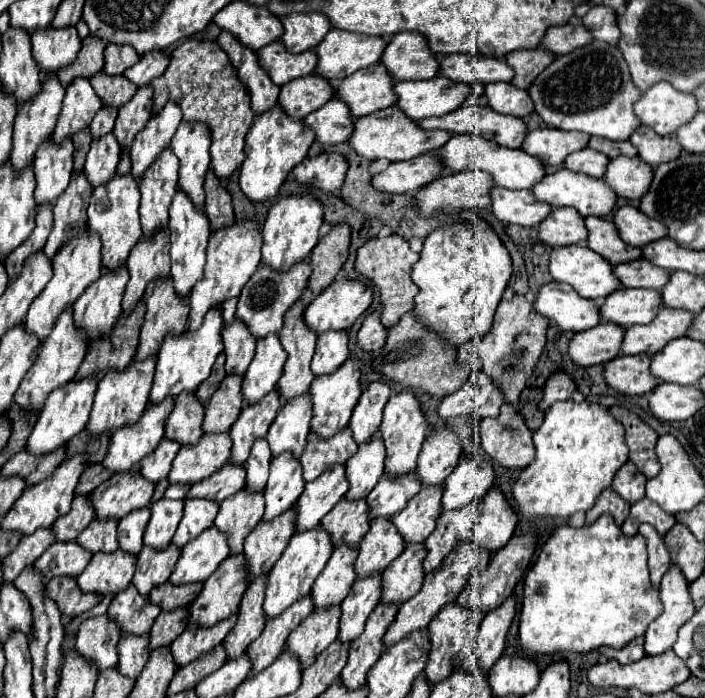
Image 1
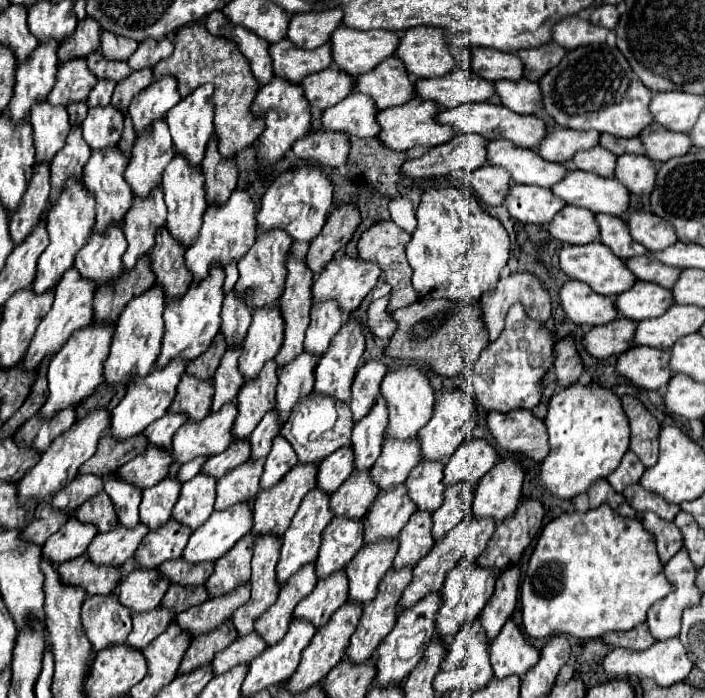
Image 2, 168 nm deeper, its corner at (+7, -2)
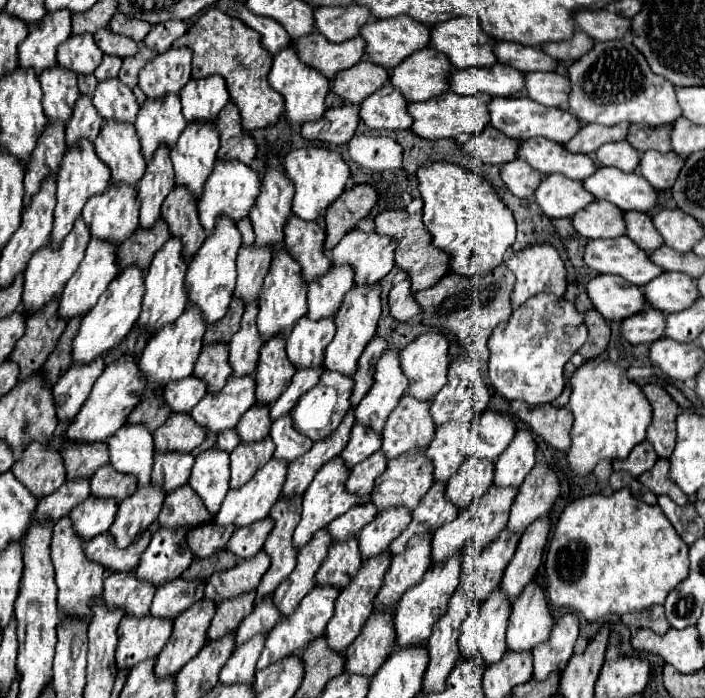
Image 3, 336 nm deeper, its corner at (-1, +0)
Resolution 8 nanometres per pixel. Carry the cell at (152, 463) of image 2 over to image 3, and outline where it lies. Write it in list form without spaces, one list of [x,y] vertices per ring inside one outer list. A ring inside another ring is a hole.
[[[174,413],[168,421],[154,431],[154,447],[158,451],[190,453],[204,441],[206,433],[190,421],[190,413]]]

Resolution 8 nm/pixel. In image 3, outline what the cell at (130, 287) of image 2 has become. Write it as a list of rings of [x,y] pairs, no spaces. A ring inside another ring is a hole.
[[[158,219],[158,225],[154,229],[142,229],[138,227],[138,233],[130,237],[130,241],[122,241],[118,245],[118,265],[120,269],[128,265],[142,265],[144,269],[150,265],[154,253],[162,247],[162,243],[170,237],[166,221]]]

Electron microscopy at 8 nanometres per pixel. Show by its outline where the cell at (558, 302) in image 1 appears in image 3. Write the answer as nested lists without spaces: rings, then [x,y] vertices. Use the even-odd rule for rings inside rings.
[[[598,275],[586,285],[588,297],[598,313],[608,321],[624,321],[646,307],[642,289],[614,275]]]

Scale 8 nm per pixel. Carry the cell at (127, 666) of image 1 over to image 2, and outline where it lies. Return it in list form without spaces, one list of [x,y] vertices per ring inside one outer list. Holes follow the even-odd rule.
[[[156,607],[150,613],[140,613],[140,615],[132,615],[132,631],[126,639],[126,645],[130,645],[136,651],[144,651],[162,631],[166,631],[166,627],[170,625],[172,615],[168,609],[160,609]]]

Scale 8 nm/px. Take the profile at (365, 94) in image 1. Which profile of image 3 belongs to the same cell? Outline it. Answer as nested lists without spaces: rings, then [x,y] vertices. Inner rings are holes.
[[[424,47],[392,69],[390,83],[398,87],[408,101],[426,101],[450,89],[446,77],[454,67],[448,57],[432,47]]]

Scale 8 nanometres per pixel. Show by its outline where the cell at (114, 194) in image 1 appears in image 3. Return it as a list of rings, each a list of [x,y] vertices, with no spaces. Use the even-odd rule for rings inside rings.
[[[104,121],[98,141],[94,141],[98,157],[112,169],[112,181],[136,185],[146,169],[142,157],[142,145],[138,141],[134,125],[122,125],[122,121]]]

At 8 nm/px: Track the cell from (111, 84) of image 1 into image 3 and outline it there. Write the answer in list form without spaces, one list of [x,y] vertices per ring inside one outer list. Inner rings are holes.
[[[100,29],[98,33],[94,33],[94,41],[98,43],[98,47],[108,53],[108,55],[118,55],[118,57],[130,57],[138,51],[138,45],[134,41],[130,41],[130,37],[122,37],[116,33],[110,33],[108,29]]]

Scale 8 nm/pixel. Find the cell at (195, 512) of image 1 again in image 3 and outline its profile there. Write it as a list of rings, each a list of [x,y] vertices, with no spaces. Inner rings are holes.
[[[210,447],[196,457],[188,483],[204,501],[208,513],[214,515],[218,513],[222,499],[230,489],[228,481],[230,481],[228,453],[218,447]]]

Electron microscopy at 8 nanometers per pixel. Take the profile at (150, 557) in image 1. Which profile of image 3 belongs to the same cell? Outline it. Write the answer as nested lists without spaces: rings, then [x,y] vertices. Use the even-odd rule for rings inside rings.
[[[186,483],[184,489],[174,489],[168,493],[160,511],[160,527],[198,527],[204,521],[210,521],[210,513],[206,513],[206,505],[198,501],[198,495]]]

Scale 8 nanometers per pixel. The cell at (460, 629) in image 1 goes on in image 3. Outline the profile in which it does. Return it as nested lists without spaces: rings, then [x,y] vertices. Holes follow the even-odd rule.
[[[504,529],[500,537],[496,537],[492,543],[488,543],[486,549],[482,549],[474,567],[472,563],[466,563],[466,569],[460,573],[460,587],[464,591],[474,591],[476,603],[482,603],[490,595],[490,591],[500,585],[504,569],[514,557],[518,541],[520,537],[514,537],[514,533],[506,533]]]

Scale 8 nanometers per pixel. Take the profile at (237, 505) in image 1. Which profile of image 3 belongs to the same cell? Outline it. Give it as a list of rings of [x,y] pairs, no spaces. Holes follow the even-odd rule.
[[[266,437],[264,441],[258,443],[246,443],[246,445],[238,445],[232,453],[230,453],[230,487],[238,489],[242,487],[264,463],[268,463],[274,455],[274,441],[270,441],[270,437]]]

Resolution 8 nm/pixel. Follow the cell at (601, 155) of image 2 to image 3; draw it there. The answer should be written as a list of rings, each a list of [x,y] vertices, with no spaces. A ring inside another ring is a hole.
[[[618,141],[618,143],[606,143],[606,145],[602,145],[594,153],[594,157],[596,157],[598,165],[618,167],[622,171],[636,171],[638,169],[638,157],[640,157],[640,153],[632,145],[626,145],[626,141]]]

